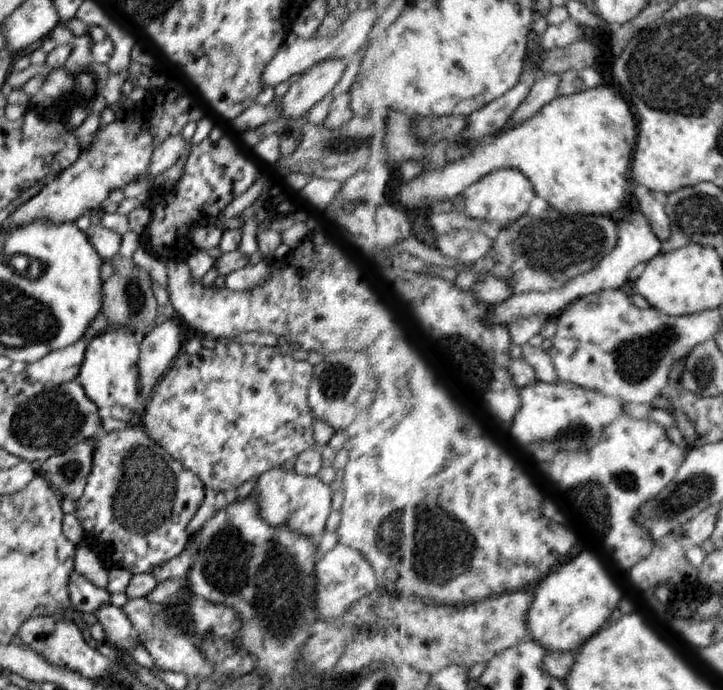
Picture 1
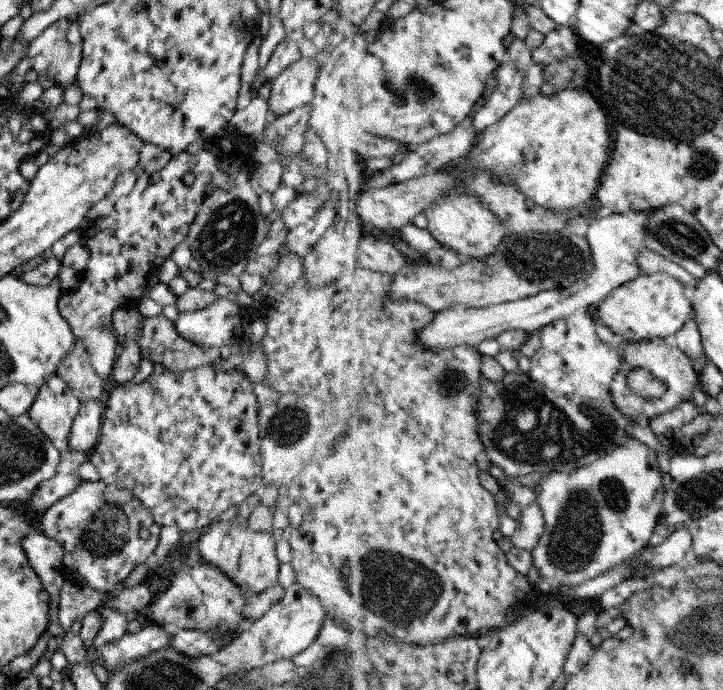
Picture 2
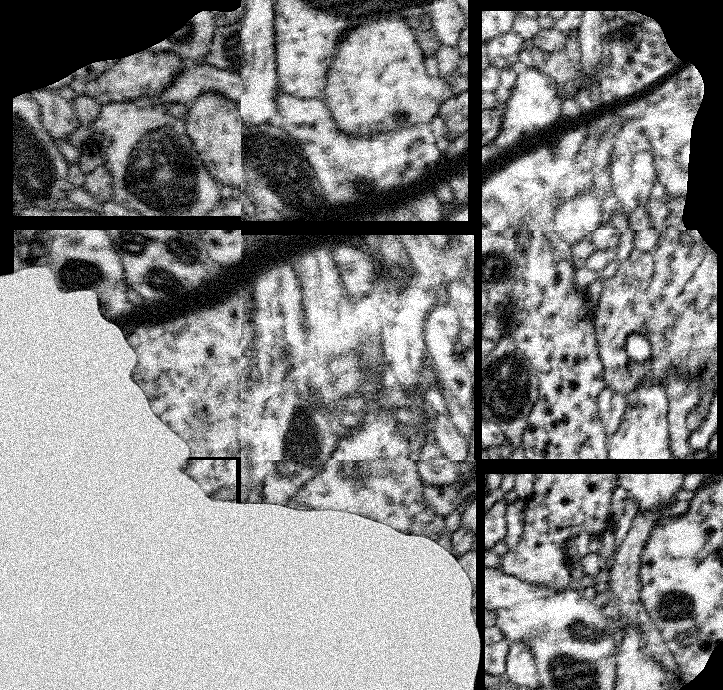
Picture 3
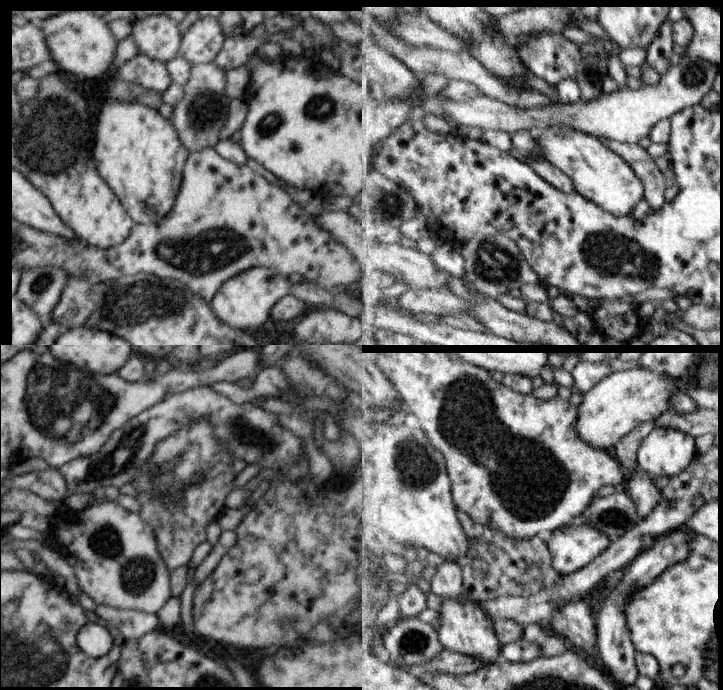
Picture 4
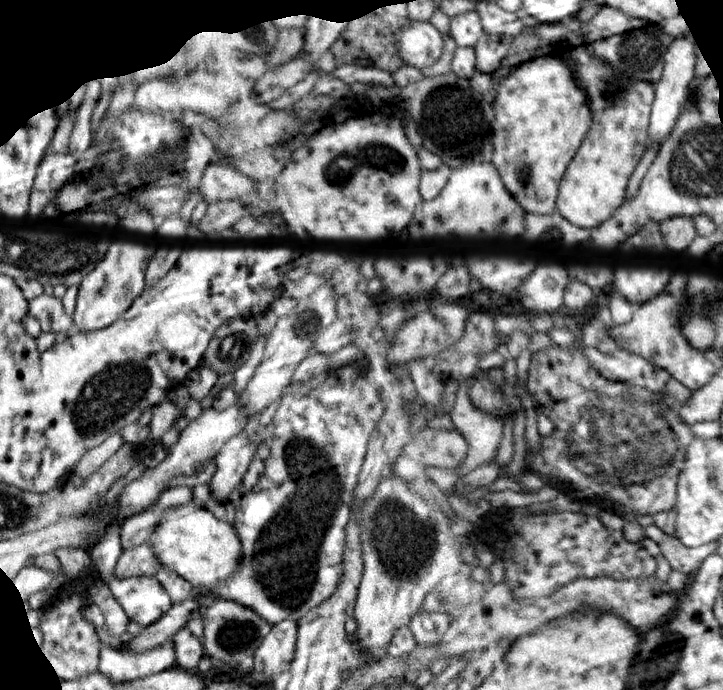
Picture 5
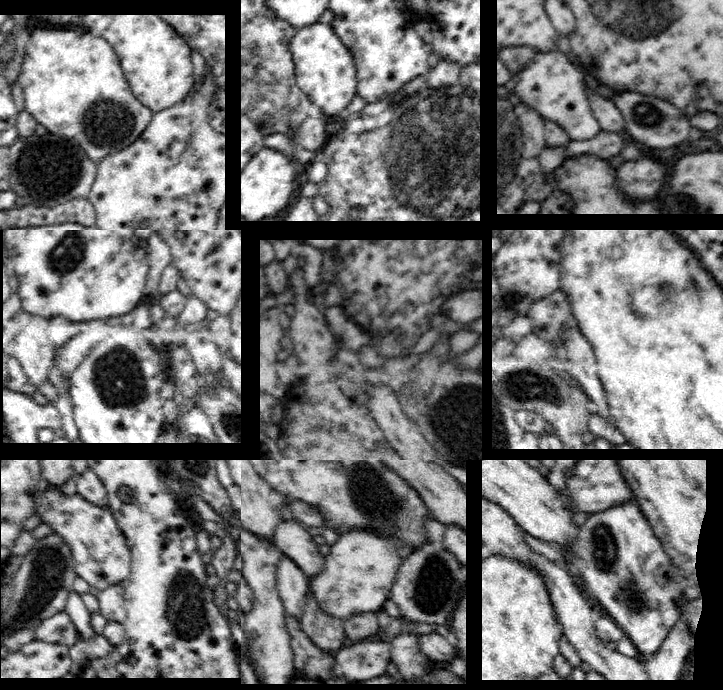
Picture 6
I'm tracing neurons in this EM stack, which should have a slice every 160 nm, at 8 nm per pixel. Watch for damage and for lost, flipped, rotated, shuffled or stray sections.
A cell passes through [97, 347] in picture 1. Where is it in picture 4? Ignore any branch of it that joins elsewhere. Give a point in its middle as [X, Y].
[664, 455]

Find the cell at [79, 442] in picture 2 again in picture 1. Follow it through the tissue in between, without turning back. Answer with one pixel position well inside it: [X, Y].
[160, 347]

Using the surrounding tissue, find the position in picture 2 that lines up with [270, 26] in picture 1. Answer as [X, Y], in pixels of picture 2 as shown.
[242, 41]

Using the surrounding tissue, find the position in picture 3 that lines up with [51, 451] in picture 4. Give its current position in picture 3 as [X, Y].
[109, 180]

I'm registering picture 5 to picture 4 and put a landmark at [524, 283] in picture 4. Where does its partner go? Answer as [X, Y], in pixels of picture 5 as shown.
[210, 376]

